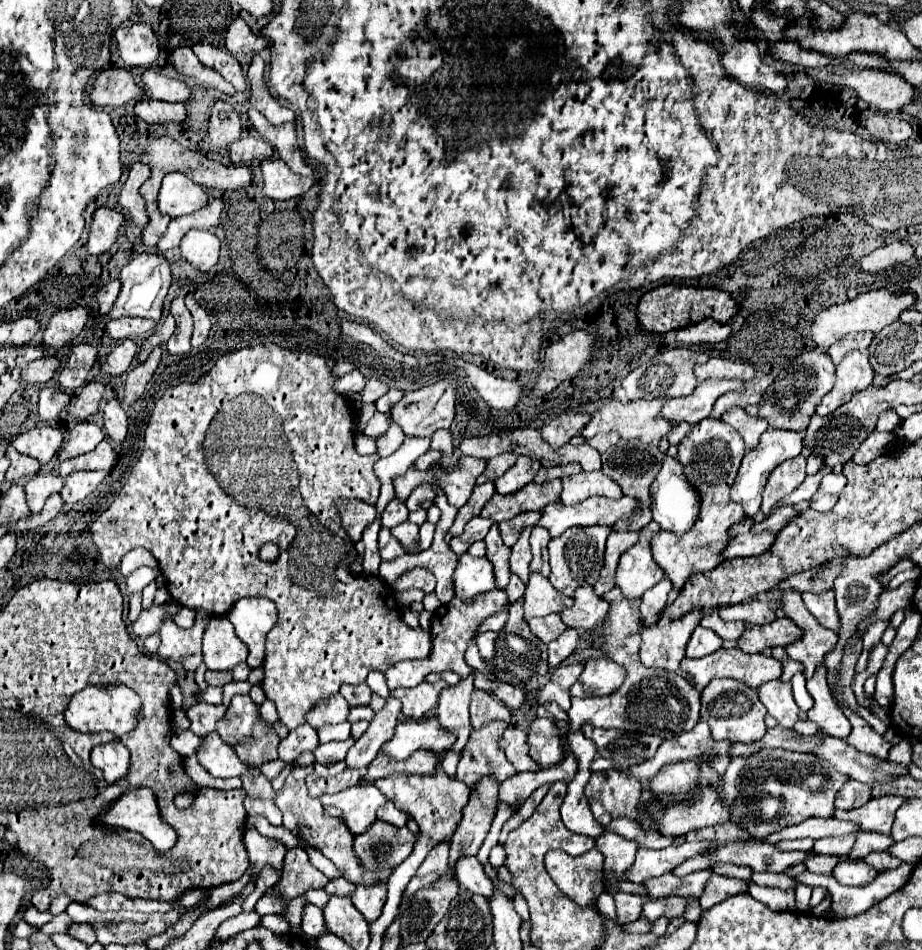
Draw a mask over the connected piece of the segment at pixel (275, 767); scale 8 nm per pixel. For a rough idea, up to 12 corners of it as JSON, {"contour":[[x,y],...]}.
{"contour":[[269,760],[259,766],[261,774],[273,780],[285,768],[283,760]]}

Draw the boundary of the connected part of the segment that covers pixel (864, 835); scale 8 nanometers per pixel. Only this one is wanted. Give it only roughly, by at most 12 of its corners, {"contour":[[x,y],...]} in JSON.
{"contour":[[857,832],[853,860],[860,860],[869,852],[887,850],[891,836],[877,832]]}

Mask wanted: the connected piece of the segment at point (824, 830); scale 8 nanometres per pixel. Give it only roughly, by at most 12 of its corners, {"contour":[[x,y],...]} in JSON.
{"contour":[[809,818],[769,834],[767,842],[825,838],[857,832],[857,824],[837,818]]}

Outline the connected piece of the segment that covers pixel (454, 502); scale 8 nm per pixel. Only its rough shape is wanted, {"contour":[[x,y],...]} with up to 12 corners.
{"contour":[[461,456],[457,468],[433,468],[451,506],[469,500],[485,460]]}

